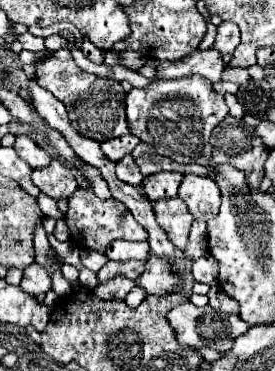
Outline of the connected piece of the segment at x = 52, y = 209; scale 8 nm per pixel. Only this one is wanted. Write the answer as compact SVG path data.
M40 193L40 195L36 197L36 201L40 203L40 211L42 211L42 215L46 215L46 217L56 217L56 219L62 219L62 213L58 211L58 207L56 207L56 201L54 201L52 197L48 197L48 195Z

